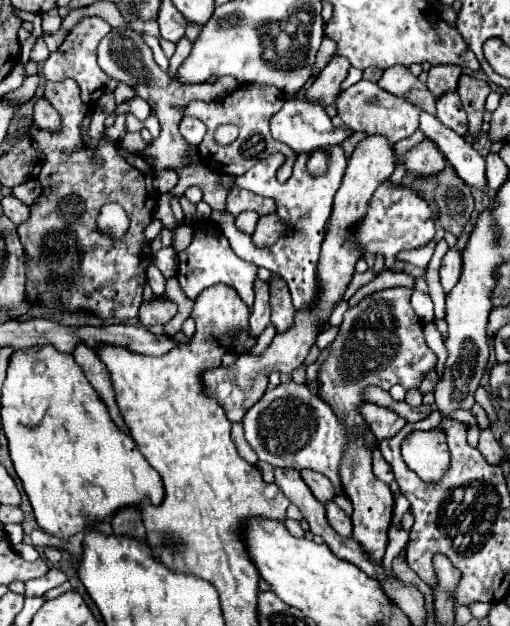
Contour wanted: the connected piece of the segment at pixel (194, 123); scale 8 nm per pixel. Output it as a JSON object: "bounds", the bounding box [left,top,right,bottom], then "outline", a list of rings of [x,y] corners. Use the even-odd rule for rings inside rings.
{"bounds":[180,118,206,146],"outline":[[[182,118],[182,122],[180,122],[180,134],[182,134],[182,138],[188,144],[198,146],[202,142],[204,134],[206,134],[206,126],[200,120],[196,120],[196,118]]]}

